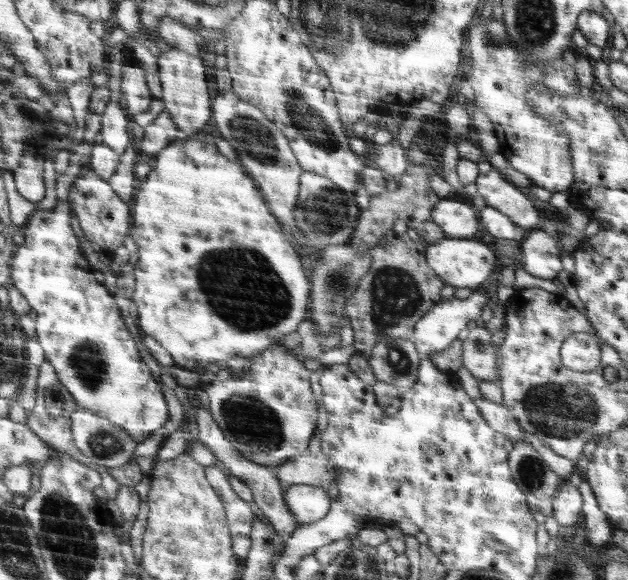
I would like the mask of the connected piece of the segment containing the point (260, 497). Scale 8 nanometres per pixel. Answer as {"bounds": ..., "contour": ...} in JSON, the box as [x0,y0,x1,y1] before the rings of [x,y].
{"bounds":[195,406,299,543],"contour":[[[204,406],[195,409],[195,423],[198,426],[198,433],[196,435],[198,442],[210,449],[212,455],[216,457],[217,465],[220,465],[229,474],[238,477],[240,481],[243,481],[250,488],[254,503],[262,510],[263,515],[273,525],[273,528],[279,533],[279,536],[285,543],[294,531],[296,531],[296,528],[299,527],[299,523],[295,515],[288,509],[285,502],[286,488],[275,476],[273,468],[246,459],[226,440],[224,433],[219,429],[215,419]]]}

